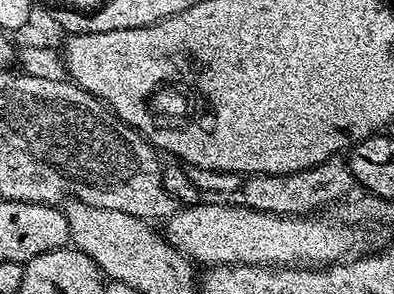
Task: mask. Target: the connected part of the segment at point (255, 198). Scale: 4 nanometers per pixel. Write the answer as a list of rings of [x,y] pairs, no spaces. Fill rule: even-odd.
[[[332,155],[308,169],[299,169],[285,175],[250,174],[242,182],[241,201],[249,209],[273,213],[284,217],[315,215],[318,209],[326,210],[336,201],[344,200],[356,188],[355,177],[342,156]]]

